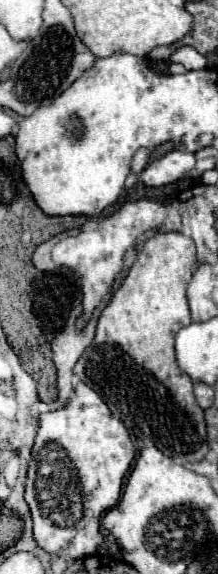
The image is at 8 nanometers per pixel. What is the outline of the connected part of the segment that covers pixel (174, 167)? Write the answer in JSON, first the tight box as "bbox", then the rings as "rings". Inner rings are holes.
{"bbox":[137,151,195,187],"rings":[[[169,151],[161,159],[153,161],[141,175],[137,183],[145,187],[163,187],[181,179],[195,165],[195,155],[187,151]]]}

